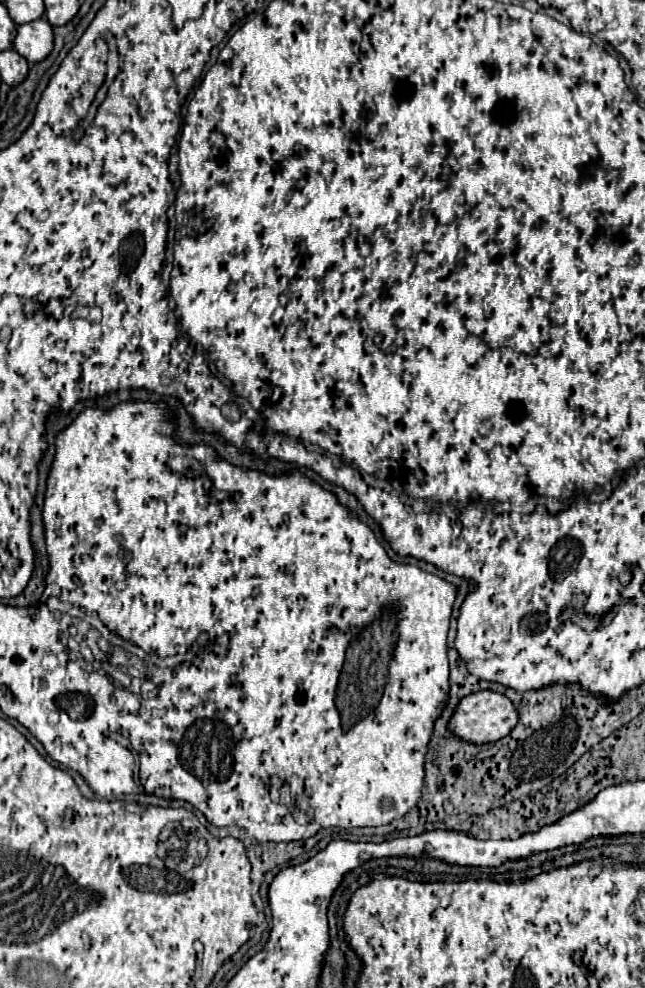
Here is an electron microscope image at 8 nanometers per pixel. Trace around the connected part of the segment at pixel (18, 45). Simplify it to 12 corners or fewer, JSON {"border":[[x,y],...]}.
{"border":[[44,19],[18,25],[14,49],[30,63],[54,47],[52,25]]}

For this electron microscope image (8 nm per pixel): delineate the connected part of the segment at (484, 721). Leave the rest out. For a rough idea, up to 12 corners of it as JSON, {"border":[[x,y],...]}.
{"border":[[466,695],[448,729],[482,745],[506,737],[518,723],[508,697]]}

